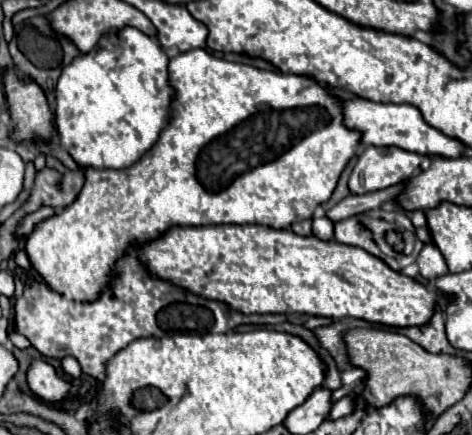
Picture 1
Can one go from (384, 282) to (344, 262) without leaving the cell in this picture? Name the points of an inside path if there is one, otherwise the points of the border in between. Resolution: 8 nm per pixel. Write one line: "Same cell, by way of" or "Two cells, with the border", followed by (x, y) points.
Same cell, by way of (373, 277)

